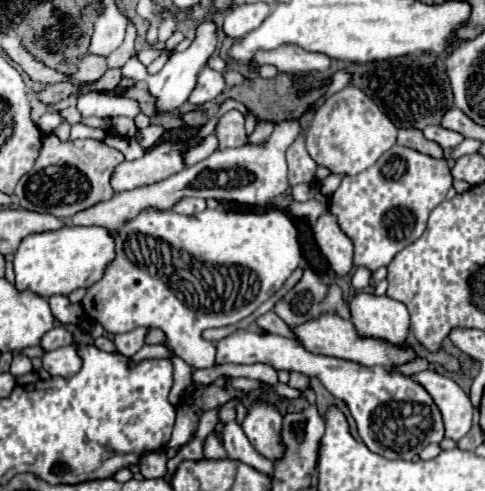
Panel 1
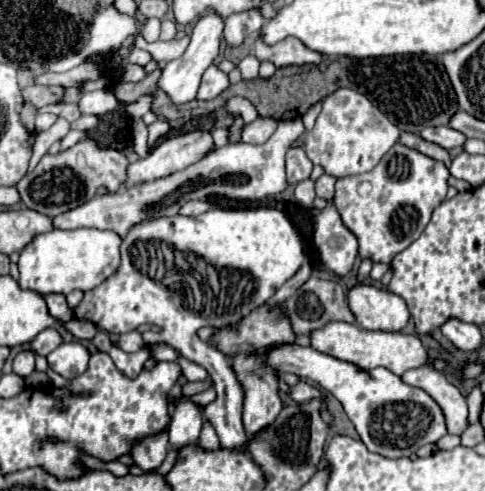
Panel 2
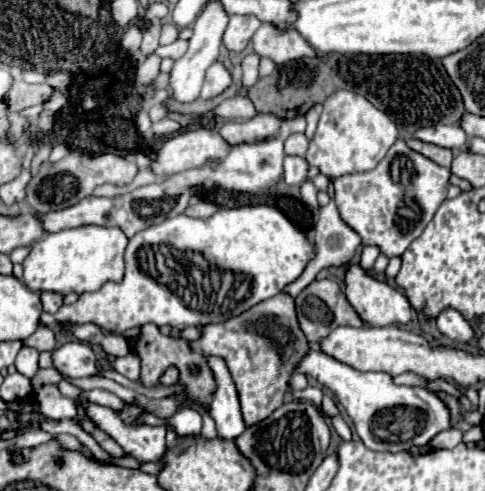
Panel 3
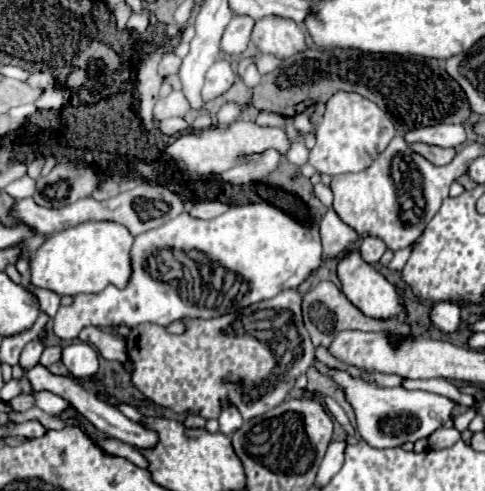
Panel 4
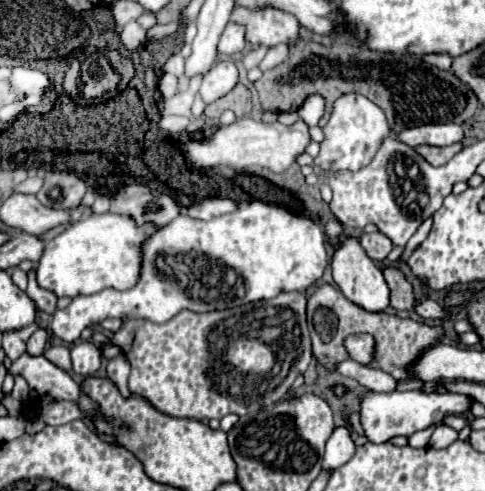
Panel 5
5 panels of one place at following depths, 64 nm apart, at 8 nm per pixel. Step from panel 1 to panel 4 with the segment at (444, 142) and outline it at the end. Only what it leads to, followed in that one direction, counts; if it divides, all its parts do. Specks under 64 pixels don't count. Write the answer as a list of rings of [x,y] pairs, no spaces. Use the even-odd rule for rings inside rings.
[[[436,124],[436,126],[426,126],[426,128],[416,128],[412,132],[406,132],[404,140],[408,144],[424,142],[424,144],[434,144],[434,146],[458,148],[466,142],[466,130],[460,124]]]

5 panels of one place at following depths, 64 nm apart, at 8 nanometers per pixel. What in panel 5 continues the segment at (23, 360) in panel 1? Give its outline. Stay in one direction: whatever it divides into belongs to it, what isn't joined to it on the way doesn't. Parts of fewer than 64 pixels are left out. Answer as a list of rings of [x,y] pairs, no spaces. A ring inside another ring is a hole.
[[[38,328],[38,330],[30,336],[28,346],[26,346],[26,352],[28,352],[28,354],[34,354],[34,356],[36,356],[36,354],[42,354],[46,342],[48,342],[48,334],[46,334],[46,330],[44,330],[44,328]]]

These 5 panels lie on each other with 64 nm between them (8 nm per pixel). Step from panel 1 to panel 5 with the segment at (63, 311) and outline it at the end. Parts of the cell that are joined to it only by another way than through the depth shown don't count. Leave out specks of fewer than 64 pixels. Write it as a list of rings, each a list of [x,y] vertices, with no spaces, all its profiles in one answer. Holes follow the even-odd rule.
[[[28,272],[28,290],[26,290],[26,294],[34,300],[34,304],[40,308],[40,310],[44,310],[44,312],[48,312],[48,314],[54,314],[56,312],[56,294],[54,292],[50,292],[50,290],[44,290],[44,288],[40,288],[38,284],[36,284],[36,274],[34,272]]]

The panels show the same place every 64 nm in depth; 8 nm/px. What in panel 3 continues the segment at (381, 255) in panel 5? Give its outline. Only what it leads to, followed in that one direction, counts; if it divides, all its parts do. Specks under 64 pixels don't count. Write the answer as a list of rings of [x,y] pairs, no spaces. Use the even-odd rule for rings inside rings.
[[[364,246],[362,254],[360,254],[360,266],[364,270],[372,270],[378,254],[380,254],[380,248],[376,248],[376,246]]]

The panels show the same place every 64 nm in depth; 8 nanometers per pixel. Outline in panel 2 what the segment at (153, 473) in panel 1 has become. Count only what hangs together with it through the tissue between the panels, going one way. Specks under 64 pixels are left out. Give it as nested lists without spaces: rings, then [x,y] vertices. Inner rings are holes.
[[[160,432],[160,436],[152,436],[152,440],[140,440],[136,448],[132,448],[132,460],[144,470],[154,470],[162,464],[168,454],[168,434]]]

